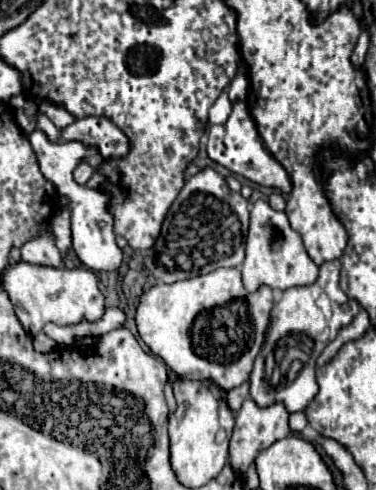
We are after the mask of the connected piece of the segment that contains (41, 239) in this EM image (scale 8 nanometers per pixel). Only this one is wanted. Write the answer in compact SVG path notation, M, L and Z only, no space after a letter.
M44 230L40 236L34 236L32 240L28 240L22 248L22 260L30 262L30 264L42 264L42 266L54 266L60 268L62 266L62 254L54 244L54 236L52 232Z

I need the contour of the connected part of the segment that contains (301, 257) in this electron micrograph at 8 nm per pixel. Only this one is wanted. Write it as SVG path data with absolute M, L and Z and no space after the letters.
M266 200L254 202L250 210L250 232L246 238L246 260L242 264L242 280L248 292L256 292L262 284L278 290L306 286L318 280L318 266L310 260L302 236L290 226L286 212L272 210Z

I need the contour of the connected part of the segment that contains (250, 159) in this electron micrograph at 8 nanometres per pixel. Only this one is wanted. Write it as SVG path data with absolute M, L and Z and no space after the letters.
M244 102L234 104L232 114L226 120L226 124L208 128L208 156L214 162L218 162L220 166L248 178L250 182L256 182L256 184L268 186L268 188L276 188L282 194L290 194L290 190L292 190L292 182L290 182L288 172L264 148L262 138L258 136L254 118L252 118L252 114L250 114L250 110L248 110L248 106Z

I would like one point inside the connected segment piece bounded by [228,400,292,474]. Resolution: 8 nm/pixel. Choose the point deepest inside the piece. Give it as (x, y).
(256, 428)

